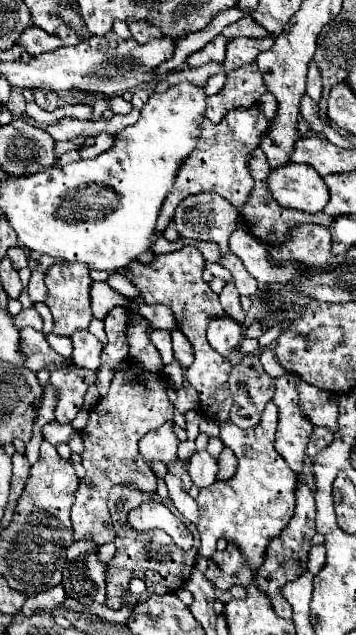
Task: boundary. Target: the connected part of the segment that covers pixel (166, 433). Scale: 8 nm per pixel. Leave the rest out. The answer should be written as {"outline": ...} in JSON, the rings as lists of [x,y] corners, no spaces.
{"outline":[[[172,422],[150,430],[142,440],[140,440],[140,454],[142,458],[152,464],[152,462],[164,462],[170,464],[176,460],[176,448],[178,448],[178,438],[174,438],[172,432]]]}

